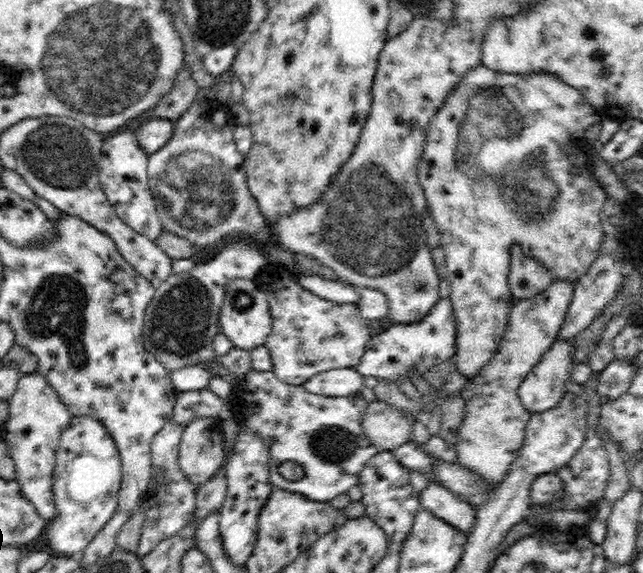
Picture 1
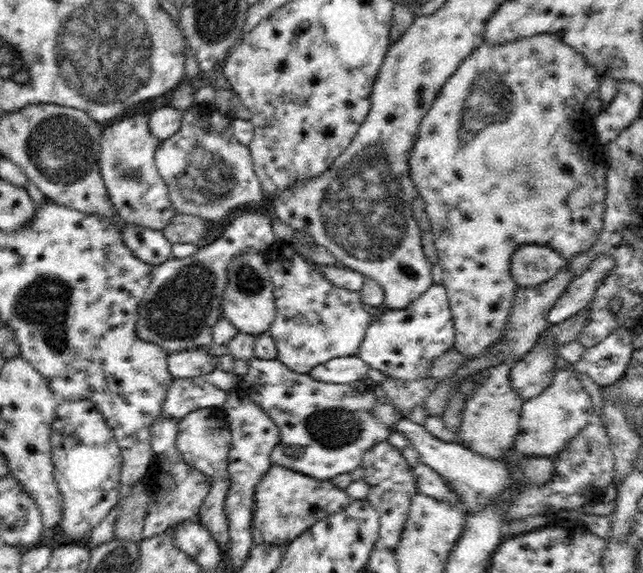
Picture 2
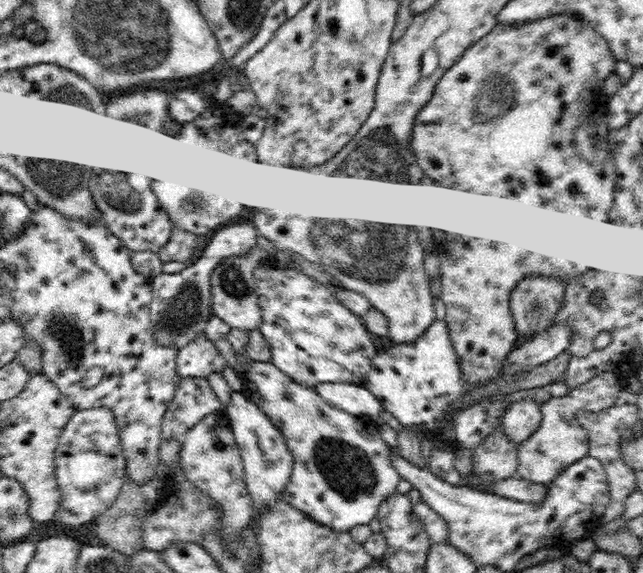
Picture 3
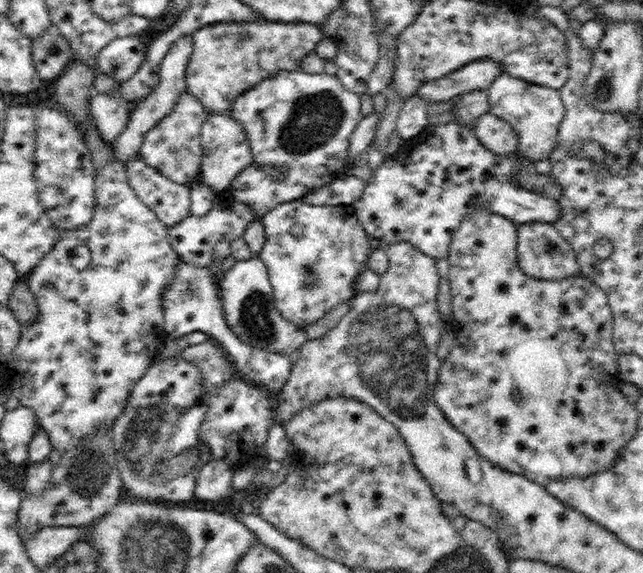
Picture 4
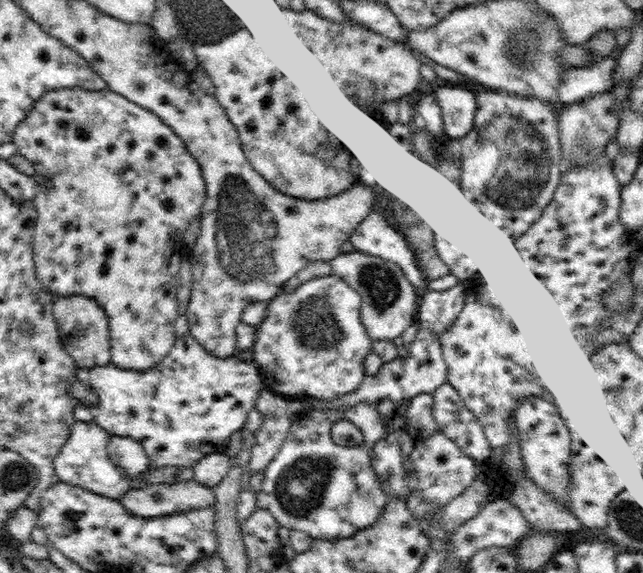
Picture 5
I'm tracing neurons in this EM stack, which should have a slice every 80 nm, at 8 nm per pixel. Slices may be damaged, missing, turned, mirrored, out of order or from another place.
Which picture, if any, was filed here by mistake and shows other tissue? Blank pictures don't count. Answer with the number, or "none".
none

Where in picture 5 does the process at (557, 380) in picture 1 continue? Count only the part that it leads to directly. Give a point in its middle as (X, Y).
(128, 455)

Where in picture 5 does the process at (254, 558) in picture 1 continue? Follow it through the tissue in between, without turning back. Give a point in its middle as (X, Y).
(381, 560)

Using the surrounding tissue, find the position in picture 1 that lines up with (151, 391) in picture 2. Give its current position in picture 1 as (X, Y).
(158, 402)

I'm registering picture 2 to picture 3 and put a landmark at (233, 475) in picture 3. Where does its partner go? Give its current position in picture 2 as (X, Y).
(221, 449)

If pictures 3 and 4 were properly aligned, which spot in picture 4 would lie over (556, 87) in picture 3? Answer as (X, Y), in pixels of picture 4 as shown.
(574, 401)

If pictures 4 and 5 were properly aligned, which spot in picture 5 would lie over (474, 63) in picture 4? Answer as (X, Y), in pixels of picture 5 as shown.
(143, 518)

